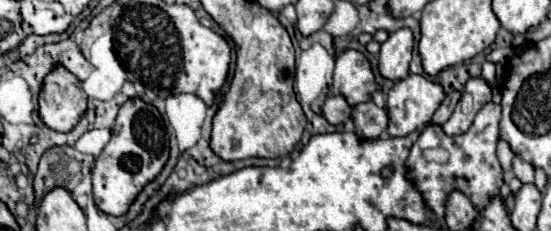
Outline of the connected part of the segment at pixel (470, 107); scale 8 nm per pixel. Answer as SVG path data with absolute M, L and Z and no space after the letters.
M470 78L464 84L462 96L454 108L454 114L450 116L450 120L442 126L442 130L448 136L456 136L456 134L464 134L472 122L474 116L478 114L478 110L488 104L492 100L492 88L484 78Z

